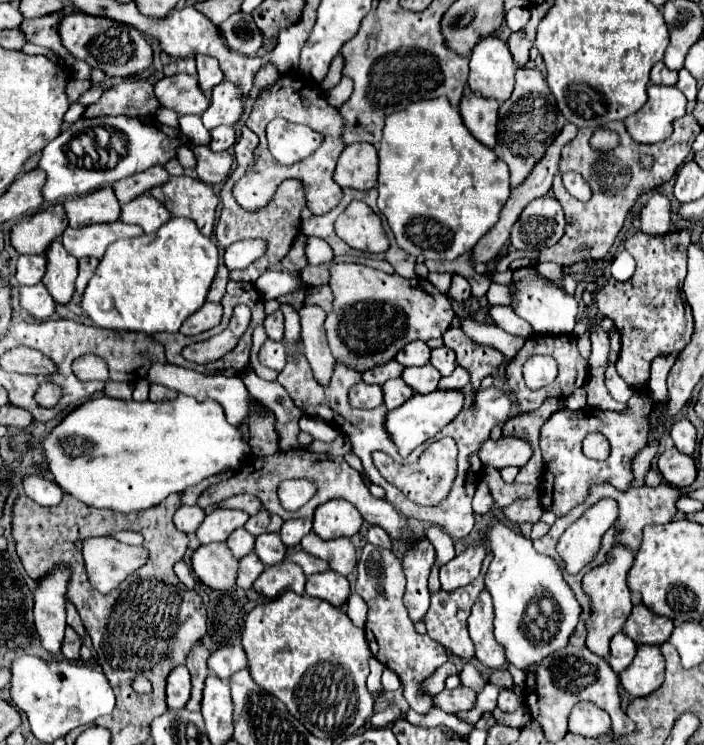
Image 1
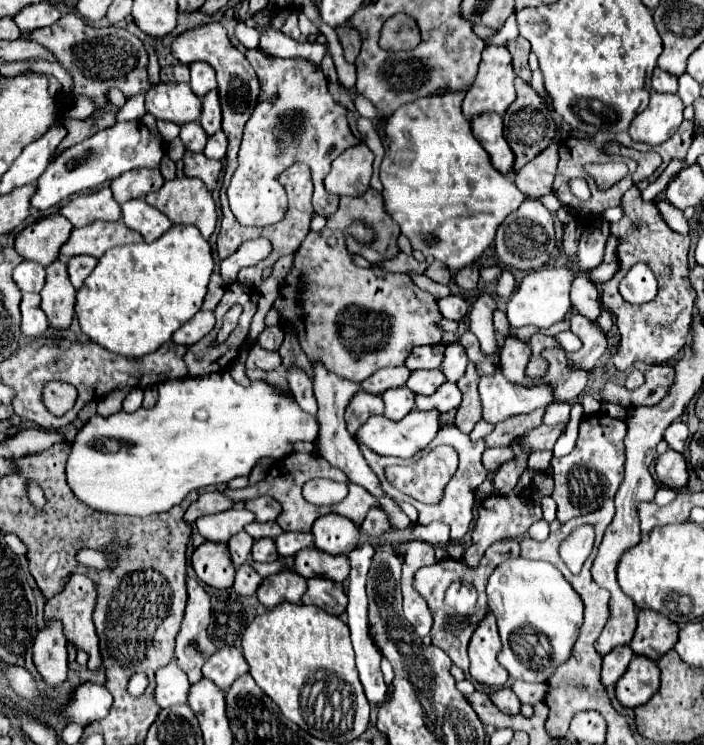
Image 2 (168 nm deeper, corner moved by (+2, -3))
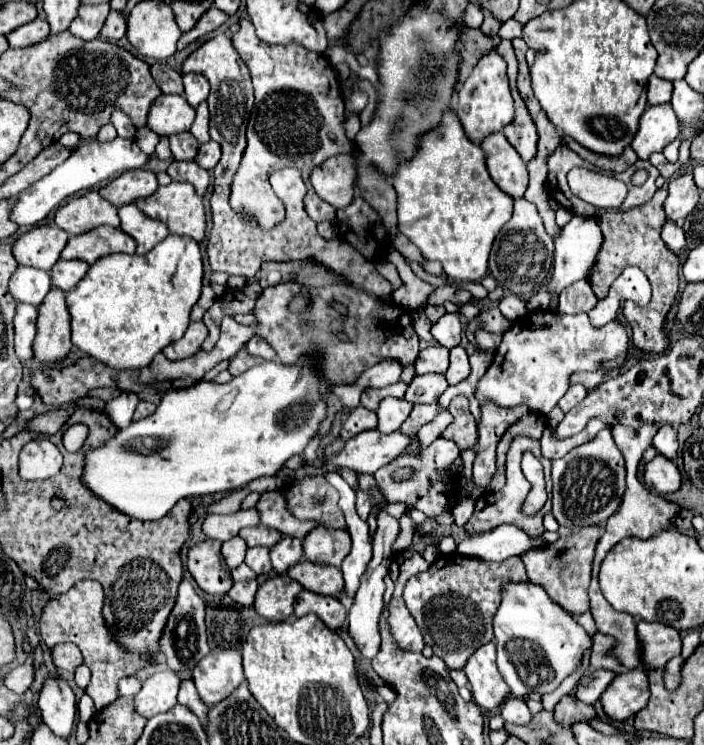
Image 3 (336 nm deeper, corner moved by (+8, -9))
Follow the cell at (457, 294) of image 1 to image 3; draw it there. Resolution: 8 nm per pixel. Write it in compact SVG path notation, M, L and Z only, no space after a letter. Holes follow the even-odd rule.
M446 313L432 325L434 339L448 349L452 349L460 343L460 333L462 333L462 323L456 313Z

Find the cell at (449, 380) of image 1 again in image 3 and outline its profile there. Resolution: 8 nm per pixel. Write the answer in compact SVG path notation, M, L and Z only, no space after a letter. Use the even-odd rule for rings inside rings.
M428 403L428 405L414 405L412 413L408 415L408 419L402 423L402 433L408 433L410 437L414 437L418 433L418 429L426 423L430 423L438 413L442 411L442 407L438 403Z

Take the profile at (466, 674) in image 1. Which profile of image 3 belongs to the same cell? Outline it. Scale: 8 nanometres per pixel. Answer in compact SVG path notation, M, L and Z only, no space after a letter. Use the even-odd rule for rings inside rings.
M508 697L500 707L500 715L504 717L504 721L516 723L516 725L526 725L532 719L532 715L526 707L526 701L518 699L518 697Z

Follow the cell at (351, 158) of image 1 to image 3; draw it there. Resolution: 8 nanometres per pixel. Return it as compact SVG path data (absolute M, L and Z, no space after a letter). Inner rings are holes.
M344 153L330 157L324 161L324 165L320 165L320 169L314 169L310 183L318 197L322 197L326 203L332 203L336 209L342 209L354 199L356 175L356 155Z

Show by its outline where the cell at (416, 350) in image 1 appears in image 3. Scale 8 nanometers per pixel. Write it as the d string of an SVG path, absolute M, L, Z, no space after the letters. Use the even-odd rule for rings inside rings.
M430 345L420 351L416 363L416 375L426 373L446 373L448 369L448 349L442 345Z

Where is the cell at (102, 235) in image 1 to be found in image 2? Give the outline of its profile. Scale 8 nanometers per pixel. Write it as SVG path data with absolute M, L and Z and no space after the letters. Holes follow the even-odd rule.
M94 221L82 229L74 229L70 239L62 245L64 257L74 255L92 255L102 257L108 249L128 243L142 243L142 235L138 231L128 229L122 221L106 223L106 221Z

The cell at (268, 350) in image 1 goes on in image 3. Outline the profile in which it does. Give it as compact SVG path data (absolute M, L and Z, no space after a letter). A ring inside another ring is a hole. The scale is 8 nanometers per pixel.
M238 351L238 355L230 361L230 367L228 367L228 371L232 373L232 375L242 375L244 371L248 371L250 367L254 367L254 365L258 365L258 363L262 363L262 359L260 357L254 357L254 355L250 355L248 351Z

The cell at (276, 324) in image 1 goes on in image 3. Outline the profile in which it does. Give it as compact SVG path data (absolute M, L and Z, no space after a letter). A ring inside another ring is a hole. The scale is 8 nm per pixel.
M258 335L256 337L252 337L248 343L246 343L246 347L248 347L248 353L252 353L252 355L258 355L258 357L262 357L262 359L274 359L276 357L276 351L264 341L264 339L260 339Z

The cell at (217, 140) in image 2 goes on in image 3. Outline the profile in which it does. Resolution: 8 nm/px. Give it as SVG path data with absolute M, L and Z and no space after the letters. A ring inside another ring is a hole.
M208 141L208 143L204 143L204 145L198 149L196 163L198 163L202 169L212 171L212 169L216 167L218 159L220 159L220 145L216 145L216 141Z

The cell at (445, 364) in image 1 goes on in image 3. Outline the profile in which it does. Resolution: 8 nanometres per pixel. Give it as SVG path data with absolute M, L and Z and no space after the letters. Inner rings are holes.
M454 347L450 351L450 367L446 371L446 381L448 385L456 385L462 379L466 379L470 373L470 363L468 363L468 355L464 351L464 347Z

